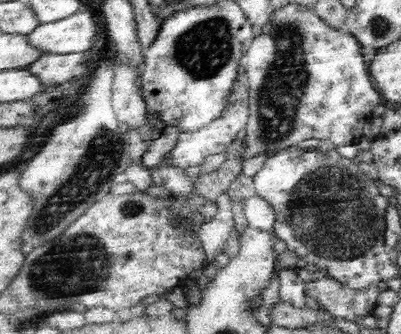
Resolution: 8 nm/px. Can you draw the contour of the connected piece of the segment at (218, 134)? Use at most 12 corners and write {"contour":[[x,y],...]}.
{"contour":[[233,82],[225,107],[208,124],[180,133],[175,165],[224,154],[246,127],[247,84]]}

